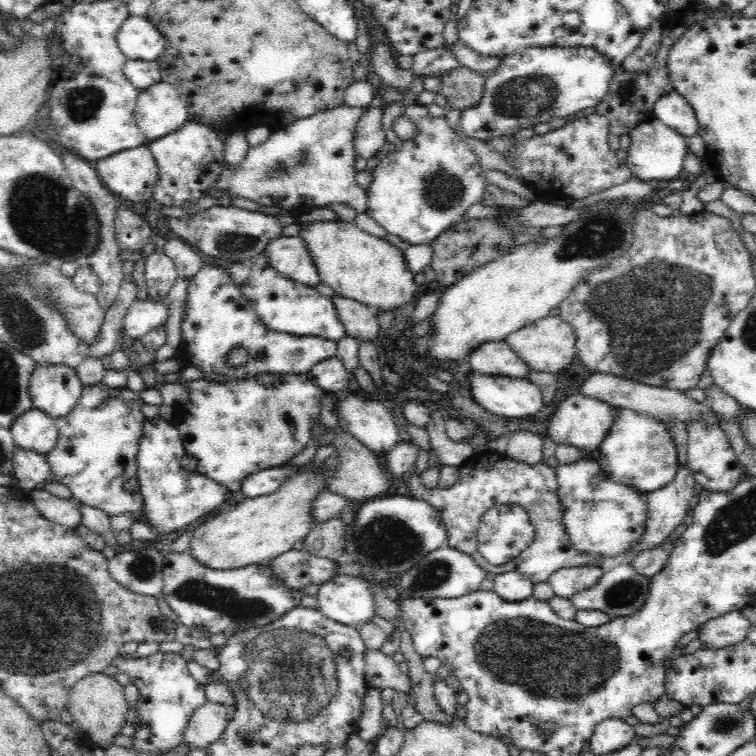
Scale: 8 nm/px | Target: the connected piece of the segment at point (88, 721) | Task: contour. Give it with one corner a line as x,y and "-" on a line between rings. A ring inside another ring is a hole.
105,671
78,680
70,689
66,708
81,727
84,736
106,750
110,747
110,738
118,734
120,728
124,726
128,703
124,699
123,686
114,679
111,671

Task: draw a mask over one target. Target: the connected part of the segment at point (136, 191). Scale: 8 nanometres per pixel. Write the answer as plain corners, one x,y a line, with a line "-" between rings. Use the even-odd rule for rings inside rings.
148,145
112,154
93,165
102,184
122,198
142,202
153,196
158,171

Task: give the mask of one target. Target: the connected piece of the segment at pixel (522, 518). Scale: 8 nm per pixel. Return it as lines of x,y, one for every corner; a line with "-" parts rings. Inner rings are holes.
493,505
482,515
477,530
478,549
482,556
494,564
500,566
518,558
518,555
526,550
534,541
534,525
530,523
529,516
520,505

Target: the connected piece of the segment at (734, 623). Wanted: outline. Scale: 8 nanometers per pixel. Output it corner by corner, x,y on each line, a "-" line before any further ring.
732,611
706,620
696,628
696,636
704,647
718,650
742,642
750,625
741,611

